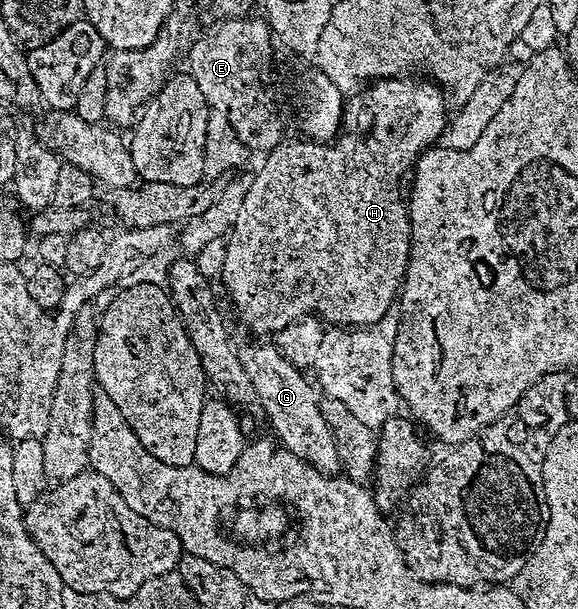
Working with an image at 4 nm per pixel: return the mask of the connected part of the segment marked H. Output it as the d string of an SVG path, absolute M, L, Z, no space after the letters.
M395 77L395 78L392 78L392 79L380 79L380 80L377 80L377 81L374 81L374 82L371 82L371 83L370 83L370 84L369 84L369 86L367 86L367 87L370 87L370 88L368 88L368 89L367 89L367 91L362 91L362 90L359 90L359 91L358 91L358 92L357 92L357 93L354 93L354 94L358 94L358 93L359 93L359 95L354 95L354 96L352 96L352 97L351 97L351 99L350 99L350 96L349 96L349 98L347 98L347 99L346 99L346 100L345 100L345 103L344 103L344 110L343 110L343 113L342 113L342 126L341 126L341 128L340 128L340 134L339 134L339 135L338 135L338 136L337 136L337 138L335 138L335 139L334 139L334 140L333 140L333 141L301 141L301 142L302 142L302 143L289 143L289 141L283 141L283 142L281 142L281 143L279 143L279 144L278 144L278 146L277 146L277 147L273 147L273 148L272 148L272 150L270 150L270 152L268 152L268 154L267 154L267 155L266 155L266 156L265 156L265 158L263 158L263 159L266 159L266 160L264 160L264 161L263 161L263 163L262 163L262 168L260 168L260 169L259 169L259 171L256 171L256 174L255 174L255 175L254 175L254 181L253 181L253 183L252 183L252 187L251 187L251 189L250 189L250 191L248 191L248 193L247 193L247 195L246 195L246 196L245 196L245 200L244 200L244 206L243 206L243 207L242 207L242 208L241 208L241 212L240 212L240 217L239 217L239 220L238 220L238 221L236 221L236 223L235 223L235 227L234 227L234 229L233 229L233 232L232 232L232 234L231 234L231 235L230 235L230 236L229 236L229 239L228 239L228 242L229 242L229 241L230 241L230 244L228 244L228 245L227 245L227 247L226 247L226 256L224 256L224 257L223 257L223 259L222 259L222 283L223 283L223 285L224 285L224 286L226 286L226 291L227 291L227 293L228 293L228 294L230 294L230 299L231 299L231 301L232 301L232 302L234 302L234 311L235 311L235 313L236 313L236 314L238 314L238 319L239 319L239 321L240 321L240 322L242 322L242 323L243 323L243 325L244 325L244 326L246 326L246 327L251 327L251 329L252 329L252 330L254 330L254 331L255 331L255 333L256 333L256 334L258 334L258 335L255 335L255 336L258 336L258 337L270 337L270 336L273 336L273 335L274 335L274 334L275 334L275 332L277 332L277 331L280 331L280 330L282 330L282 329L284 329L284 327L285 327L285 326L288 326L288 325L290 325L290 324L291 324L291 323L292 323L292 322L293 322L293 321L294 321L294 320L295 320L295 319L300 319L300 318L304 318L304 317L306 317L306 316L317 316L317 317L318 317L318 319L320 319L320 320L321 320L321 321L322 321L322 323L323 323L323 324L326 324L326 325L337 325L337 326L338 326L338 327L339 327L339 328L342 328L342 329L353 329L353 328L355 328L355 327L367 327L367 326L368 326L368 325L372 325L372 324L373 324L373 323L375 323L375 322L376 322L376 321L380 321L380 317L384 317L384 316L385 316L385 315L389 315L389 314L391 314L391 311L392 311L392 308L393 308L393 307L390 307L390 306L392 306L392 305L393 305L393 303L396 303L396 300L397 300L397 299L398 299L398 298L399 298L399 295L400 295L400 292L401 292L401 289L402 289L402 283L403 283L403 281L404 281L404 280L405 280L405 279L406 279L406 266L407 266L407 265L408 265L408 261L409 261L409 260L410 260L410 209L409 209L409 206L408 206L408 199L407 199L407 196L406 196L406 195L405 195L405 194L404 194L404 187L403 187L403 191L402 191L402 178L404 178L404 177L405 177L405 175L406 175L406 178L407 178L407 176L409 176L409 175L410 175L410 174L411 174L411 172L413 172L413 170L414 170L414 165L415 165L415 163L417 163L417 161L418 161L418 159L419 159L419 158L420 158L420 157L421 157L421 156L422 156L422 153L423 153L423 151L425 151L425 150L427 150L427 149L429 149L429 148L431 148L431 147L433 147L433 146L435 146L435 144L437 144L437 143L438 143L438 142L439 142L439 140L441 140L441 139L442 139L442 138L443 138L443 135L444 135L444 132L445 132L445 130L446 130L446 128L447 128L447 126L448 126L448 110L447 110L447 111L446 111L446 103L447 103L447 104L448 104L448 99L447 99L447 96L446 96L446 95L445 95L445 94L444 94L444 91L443 91L443 88L442 88L442 87L441 87L441 86L438 86L438 85L435 85L435 84L434 84L434 83L433 83L433 82L430 82L430 81L425 81L425 82L426 82L426 83L417 83L417 81L416 81L416 80L414 80L414 79L406 79L406 78L410 78L410 77Z

